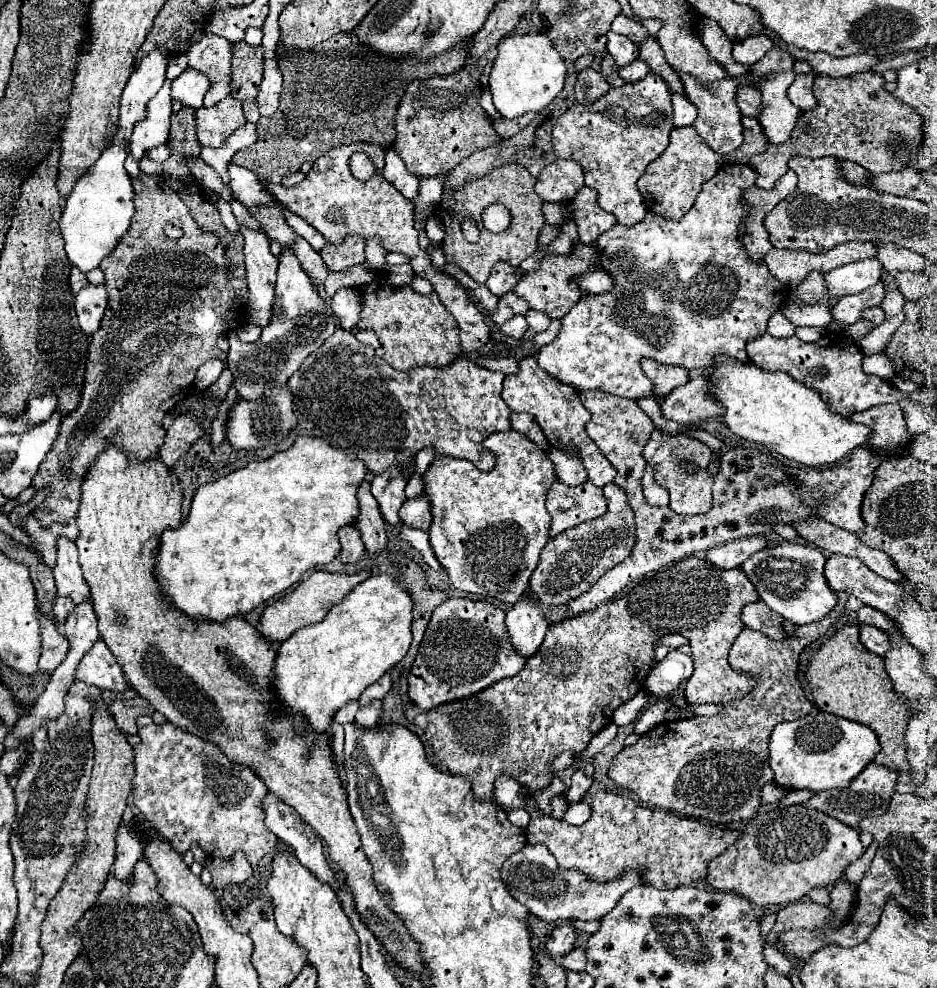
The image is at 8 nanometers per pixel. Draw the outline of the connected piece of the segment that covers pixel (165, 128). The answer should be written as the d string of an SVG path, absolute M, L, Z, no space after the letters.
M165 83L161 91L149 101L145 121L137 123L131 135L131 155L133 161L141 161L147 149L165 143L169 137L169 119L171 119L171 87Z

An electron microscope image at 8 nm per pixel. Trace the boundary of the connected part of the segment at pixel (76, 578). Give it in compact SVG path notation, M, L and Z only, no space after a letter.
M67 537L57 539L57 563L53 567L57 595L71 597L75 603L81 603L89 597L89 587L85 585L81 565L77 561L75 541Z

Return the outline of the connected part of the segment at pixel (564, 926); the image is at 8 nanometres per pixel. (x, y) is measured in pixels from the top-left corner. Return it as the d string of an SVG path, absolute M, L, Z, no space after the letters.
M565 919L565 921L561 921L561 923L551 931L551 937L549 937L549 941L547 941L547 951L549 951L553 957L561 957L561 955L569 953L569 951L575 947L577 937L579 937L577 927L573 925L571 919Z

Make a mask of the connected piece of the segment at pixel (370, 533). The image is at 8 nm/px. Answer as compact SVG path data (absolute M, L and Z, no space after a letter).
M369 479L361 481L357 487L357 499L359 499L359 517L357 517L357 529L361 533L361 539L365 543L365 551L375 555L379 551L387 549L387 537L385 537L385 521L381 517L379 505L375 497L371 495L371 483Z

